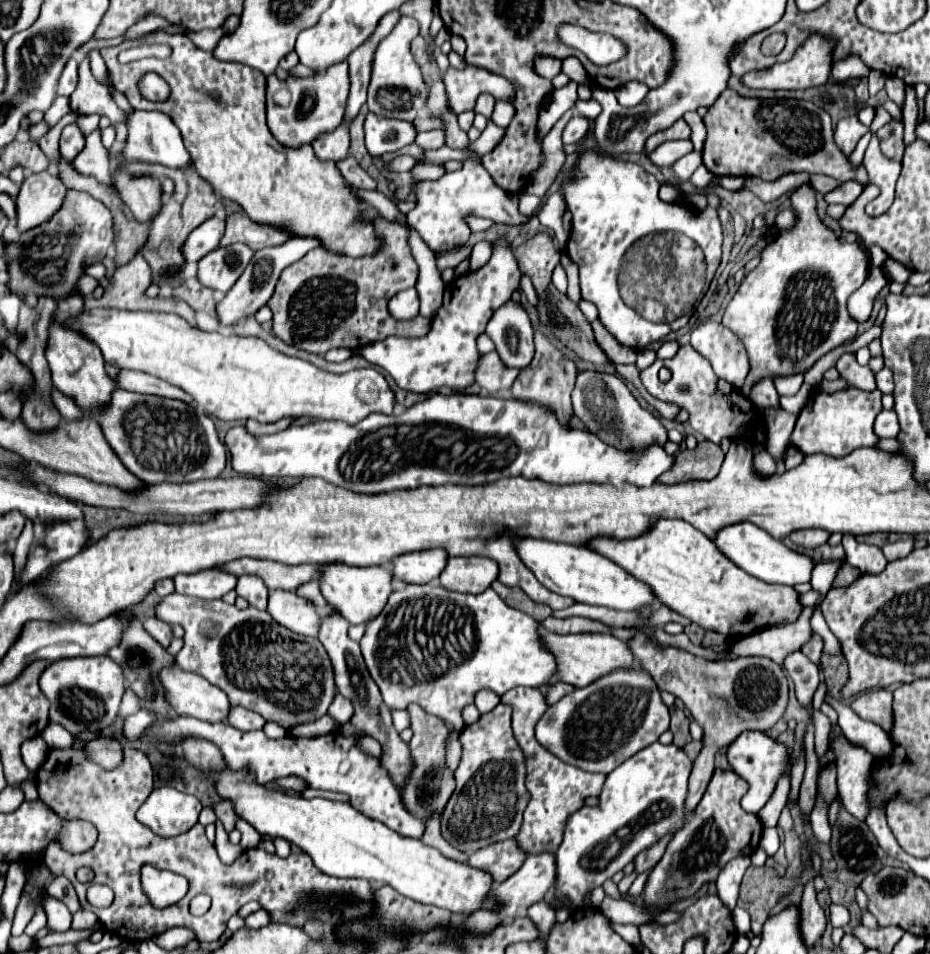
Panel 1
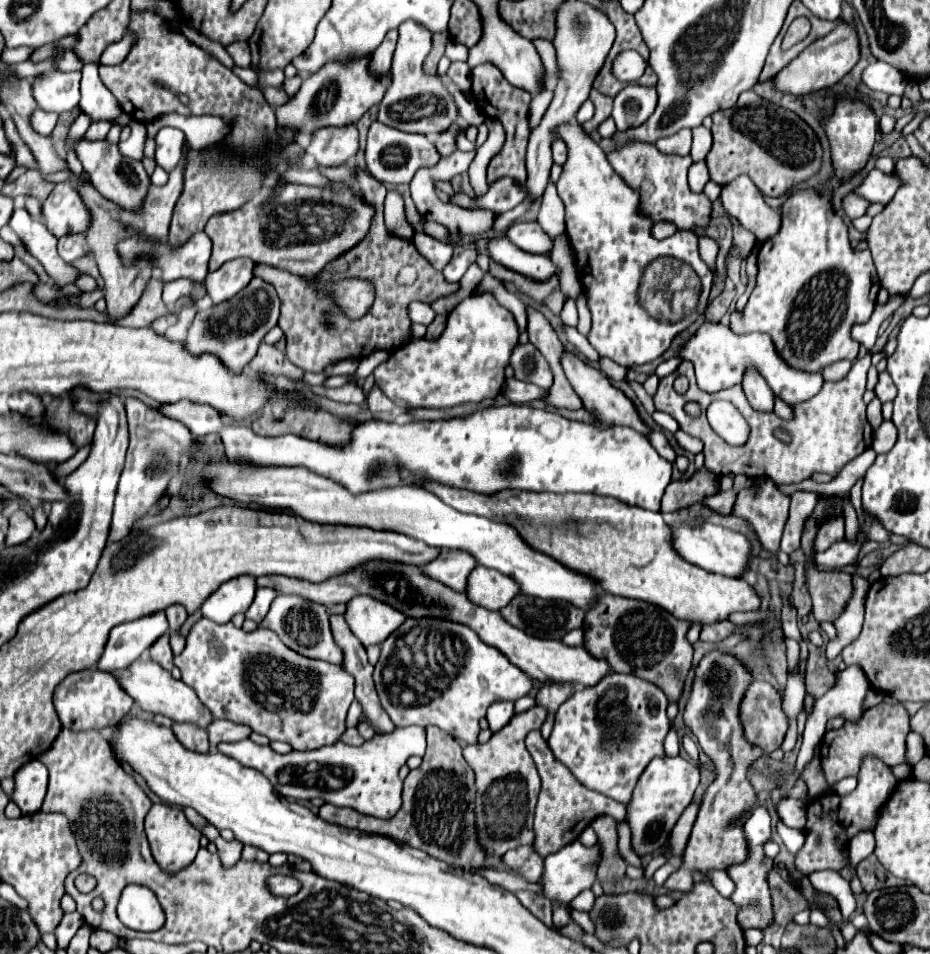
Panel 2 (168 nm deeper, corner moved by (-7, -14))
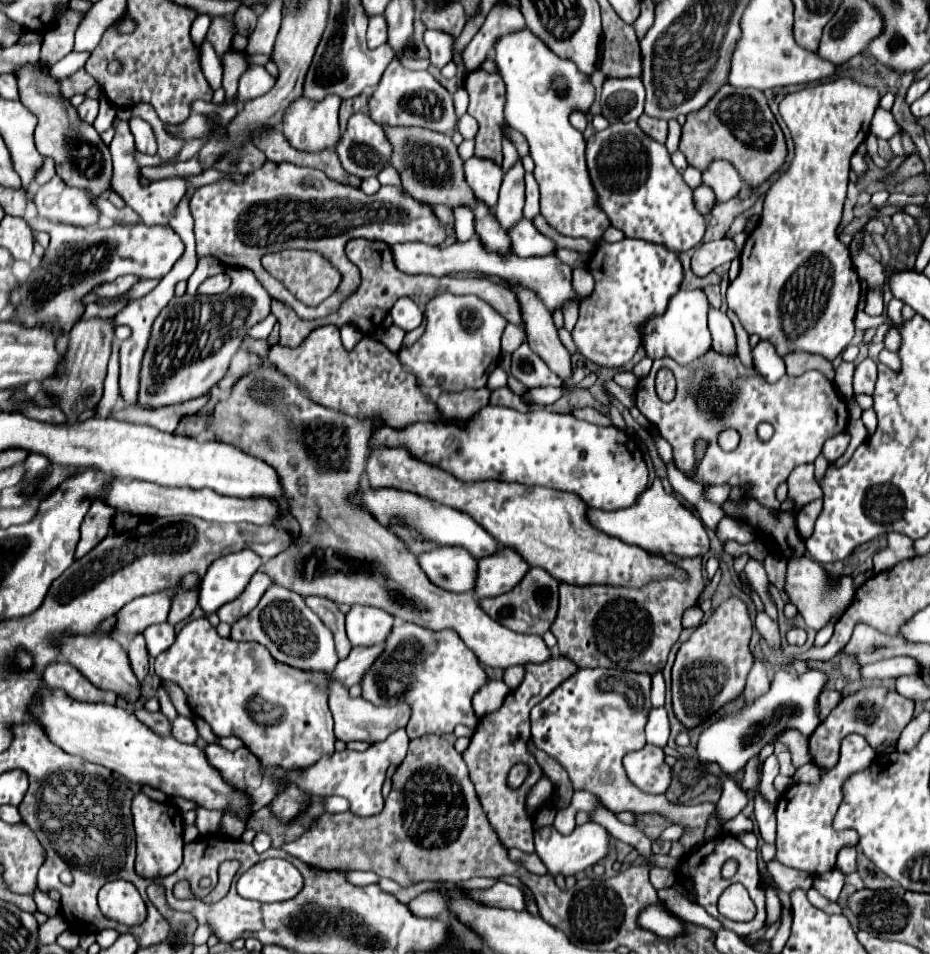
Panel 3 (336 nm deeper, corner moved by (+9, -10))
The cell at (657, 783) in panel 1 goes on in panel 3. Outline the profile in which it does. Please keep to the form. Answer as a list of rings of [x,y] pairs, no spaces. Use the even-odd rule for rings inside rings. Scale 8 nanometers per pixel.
[[[650,744],[624,756],[624,770],[628,780],[648,794],[664,794],[672,780],[672,772],[664,762],[662,748]]]

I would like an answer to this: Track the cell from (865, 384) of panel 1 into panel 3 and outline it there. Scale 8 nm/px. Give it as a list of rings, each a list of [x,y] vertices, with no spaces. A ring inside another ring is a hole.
[[[788,352],[784,356],[784,364],[786,364],[786,374],[788,376],[800,376],[808,370],[818,370],[826,378],[832,378],[830,374],[834,374],[832,362],[824,360],[822,356],[812,356],[812,354],[806,354],[806,352]]]

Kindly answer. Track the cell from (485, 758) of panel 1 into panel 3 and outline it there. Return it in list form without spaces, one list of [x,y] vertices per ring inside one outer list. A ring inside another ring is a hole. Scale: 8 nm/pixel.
[[[554,652],[546,662],[526,664],[524,668],[526,668],[526,674],[520,686],[514,688],[506,696],[504,704],[496,712],[480,718],[474,730],[474,736],[470,740],[470,746],[462,756],[464,756],[464,762],[468,764],[470,778],[476,786],[476,794],[482,802],[482,808],[490,824],[496,828],[504,846],[520,848],[522,852],[532,854],[534,852],[534,828],[532,828],[532,820],[528,820],[530,816],[526,812],[526,798],[532,786],[544,776],[544,772],[538,766],[534,754],[530,756],[530,750],[528,750],[528,740],[530,740],[530,718],[528,716],[530,716],[530,710],[536,704],[540,704],[566,678],[570,678],[578,670],[578,666],[566,656]],[[518,762],[530,766],[530,776],[520,786],[518,792],[512,792],[512,788],[508,788],[506,784],[506,774],[508,774],[508,768],[512,768],[512,764],[518,764]]]

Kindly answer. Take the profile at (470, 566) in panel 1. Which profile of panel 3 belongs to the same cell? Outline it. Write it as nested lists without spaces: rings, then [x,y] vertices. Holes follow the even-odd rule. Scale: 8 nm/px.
[[[500,548],[496,554],[484,556],[478,564],[478,582],[476,596],[500,596],[518,584],[524,574],[530,570],[530,564],[514,552],[514,548]]]

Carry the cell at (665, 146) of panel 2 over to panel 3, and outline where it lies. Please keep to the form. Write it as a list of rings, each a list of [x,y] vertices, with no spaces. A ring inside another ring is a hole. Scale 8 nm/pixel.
[[[642,114],[642,116],[638,118],[638,126],[640,126],[650,138],[654,138],[656,142],[660,142],[660,144],[666,142],[666,134],[668,134],[668,124],[666,124],[666,120],[658,120],[658,118],[650,118],[650,116]]]

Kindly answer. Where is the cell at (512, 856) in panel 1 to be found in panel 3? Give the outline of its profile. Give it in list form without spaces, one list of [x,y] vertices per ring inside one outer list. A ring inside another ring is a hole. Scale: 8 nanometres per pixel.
[[[512,848],[512,850],[510,850],[510,856],[512,856],[512,860],[516,860],[518,864],[524,864],[524,868],[528,868],[528,870],[534,872],[534,874],[548,874],[548,868],[544,866],[544,862],[542,862],[536,854],[526,854],[526,852],[522,852],[522,850]]]

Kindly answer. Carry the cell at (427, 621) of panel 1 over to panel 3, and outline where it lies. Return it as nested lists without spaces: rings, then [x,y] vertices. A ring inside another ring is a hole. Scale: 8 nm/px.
[[[406,622],[396,626],[384,644],[384,654],[372,664],[362,680],[362,698],[372,704],[396,704],[408,700],[408,704],[412,704],[412,720],[406,728],[410,740],[424,734],[452,734],[458,724],[476,728],[478,718],[472,710],[472,696],[486,684],[488,676],[476,660],[476,654],[456,632],[432,632]]]

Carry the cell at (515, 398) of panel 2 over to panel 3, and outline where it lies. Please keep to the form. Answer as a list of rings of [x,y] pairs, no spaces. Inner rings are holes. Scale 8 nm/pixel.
[[[534,388],[534,390],[530,390],[528,398],[536,406],[550,406],[556,400],[560,400],[562,394],[564,394],[564,388]]]

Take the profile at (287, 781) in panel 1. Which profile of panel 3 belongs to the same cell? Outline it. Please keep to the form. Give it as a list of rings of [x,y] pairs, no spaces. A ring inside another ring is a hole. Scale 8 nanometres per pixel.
[[[328,797],[326,799],[325,808],[326,812],[331,814],[342,813],[349,810],[349,802],[343,797]]]

